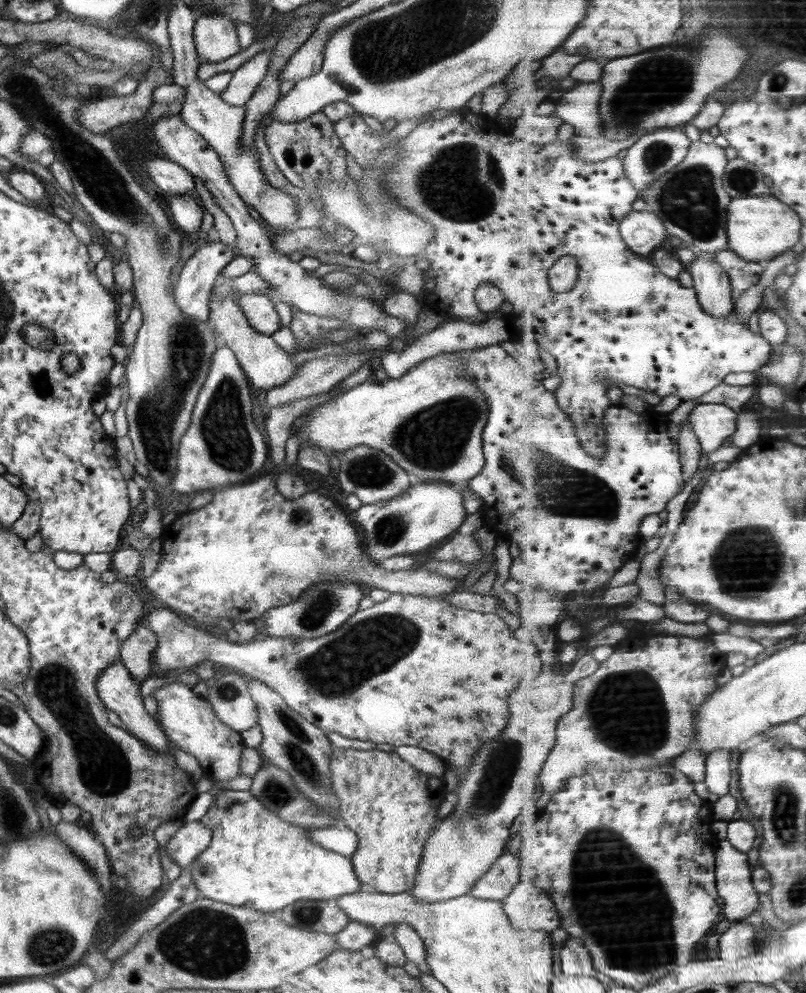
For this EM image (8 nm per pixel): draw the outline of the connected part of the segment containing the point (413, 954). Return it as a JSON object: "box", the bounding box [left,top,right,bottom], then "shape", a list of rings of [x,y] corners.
{"box":[392,924,431,974],"shape":[[[397,924],[394,928],[392,939],[402,948],[402,952],[406,954],[406,960],[408,962],[416,964],[416,968],[418,968],[421,973],[431,974],[430,967],[428,967],[428,963],[426,963],[427,954],[423,940],[410,925]]]}

